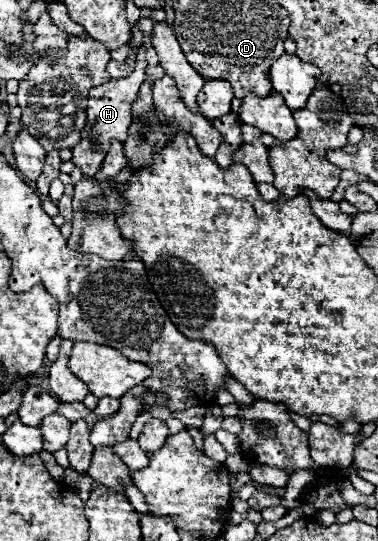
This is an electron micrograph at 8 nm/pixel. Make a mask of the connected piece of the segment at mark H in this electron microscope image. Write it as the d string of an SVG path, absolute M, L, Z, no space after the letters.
M144 46L138 50L136 54L136 66L134 72L126 78L118 78L118 80L110 80L102 86L96 86L90 90L90 98L88 98L88 124L82 130L82 140L74 146L72 150L72 162L82 170L84 176L92 178L96 176L96 172L100 170L100 164L110 148L110 138L118 138L118 140L126 140L128 136L128 126L132 122L132 114L130 114L130 104L136 100L138 96L138 88L144 82L144 70L146 70L148 62L144 60Z

